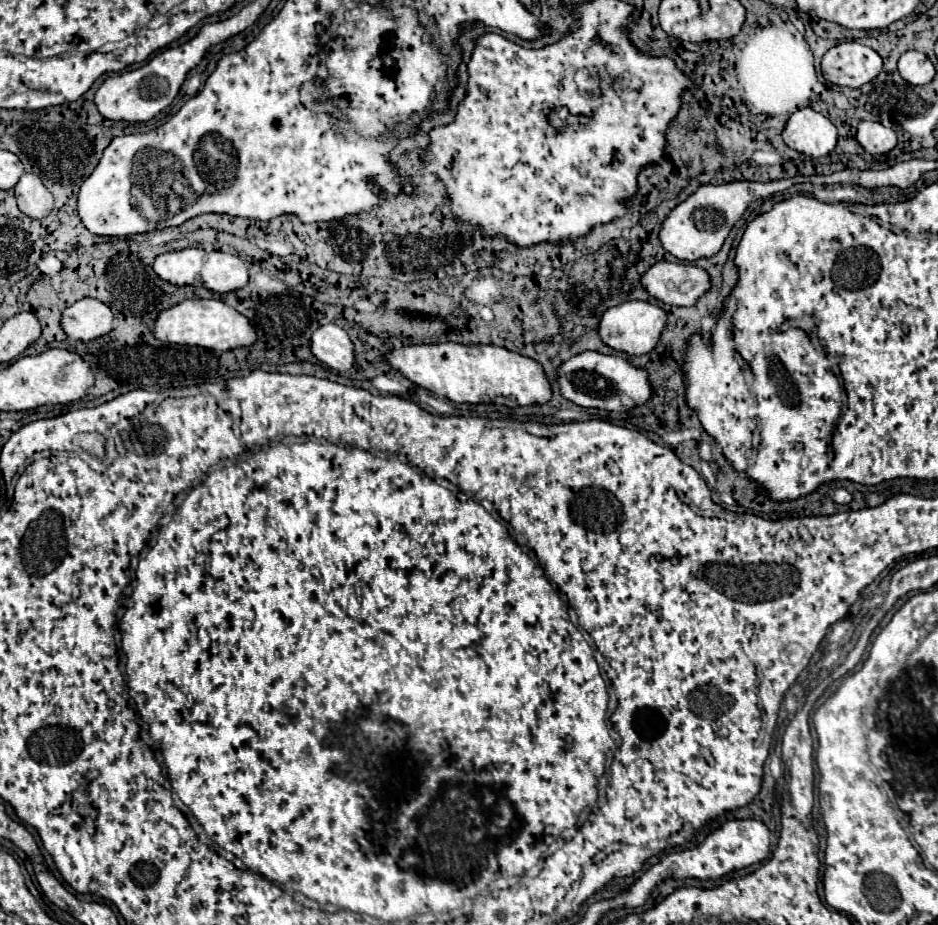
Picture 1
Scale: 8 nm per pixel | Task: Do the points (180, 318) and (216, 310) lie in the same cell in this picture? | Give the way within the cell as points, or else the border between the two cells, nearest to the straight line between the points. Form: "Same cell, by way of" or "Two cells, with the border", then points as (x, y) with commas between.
Same cell, by way of (200, 320)

